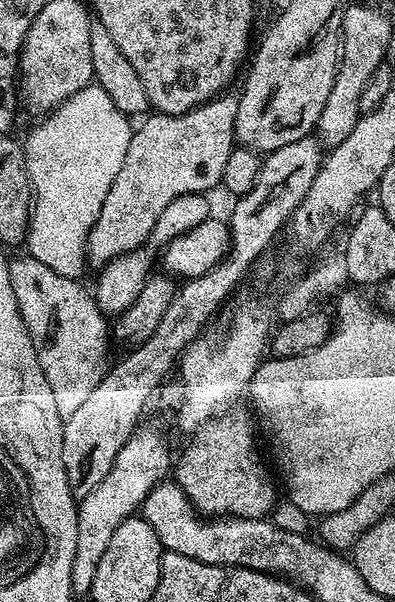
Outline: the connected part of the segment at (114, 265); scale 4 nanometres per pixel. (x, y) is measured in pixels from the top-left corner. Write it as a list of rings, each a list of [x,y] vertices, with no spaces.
[[[192,193],[191,195],[181,195],[174,202],[166,206],[166,210],[159,215],[158,222],[152,228],[152,235],[141,247],[135,251],[128,252],[127,255],[120,256],[119,259],[112,260],[102,268],[96,277],[97,283],[93,287],[93,296],[101,313],[107,317],[116,317],[127,309],[135,301],[136,296],[143,289],[150,275],[151,267],[155,261],[155,255],[159,249],[165,248],[170,242],[181,234],[191,231],[192,227],[197,227],[206,221],[211,215],[209,200],[204,194]]]

